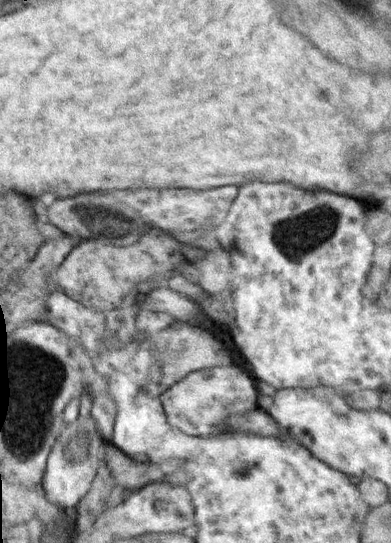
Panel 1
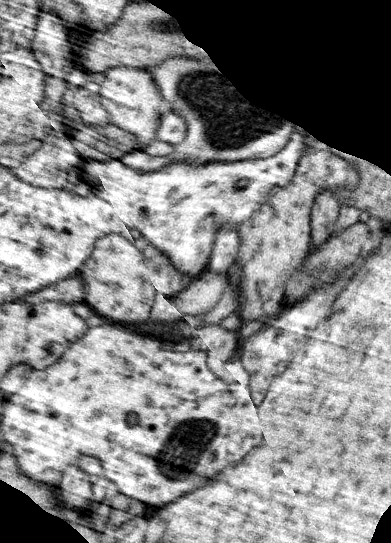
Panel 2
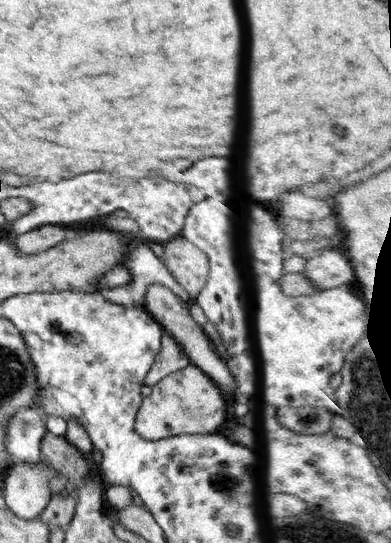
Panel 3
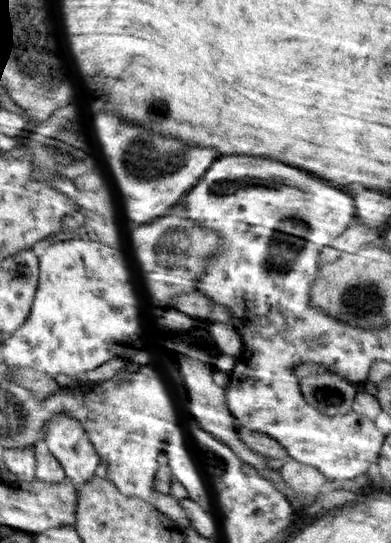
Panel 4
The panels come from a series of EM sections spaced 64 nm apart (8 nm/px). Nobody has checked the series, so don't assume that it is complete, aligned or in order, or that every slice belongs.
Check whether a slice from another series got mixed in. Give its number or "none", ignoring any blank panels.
none

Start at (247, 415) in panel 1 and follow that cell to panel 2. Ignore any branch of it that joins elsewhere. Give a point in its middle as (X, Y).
(68, 291)

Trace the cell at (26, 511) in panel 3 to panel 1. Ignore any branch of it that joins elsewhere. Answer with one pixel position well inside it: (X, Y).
(72, 468)

